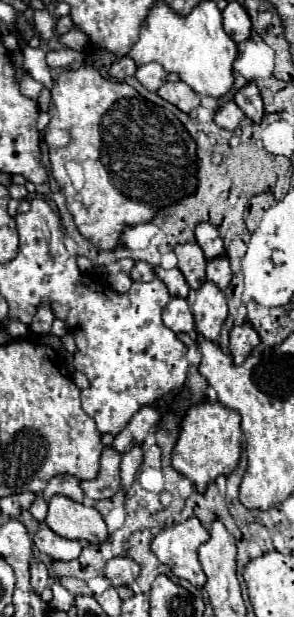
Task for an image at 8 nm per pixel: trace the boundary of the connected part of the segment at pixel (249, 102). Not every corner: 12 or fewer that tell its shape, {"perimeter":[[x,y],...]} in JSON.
{"perimeter":[[248,81],[234,103],[260,123],[264,115],[262,97],[254,81]]}

